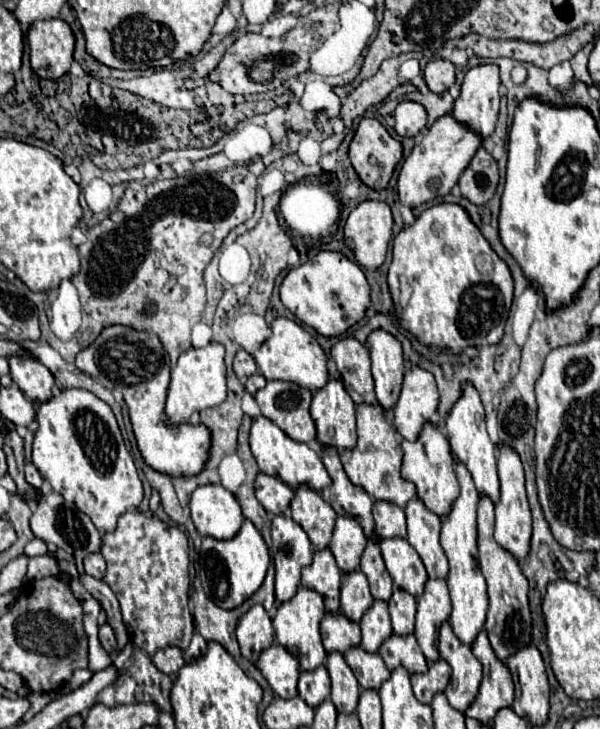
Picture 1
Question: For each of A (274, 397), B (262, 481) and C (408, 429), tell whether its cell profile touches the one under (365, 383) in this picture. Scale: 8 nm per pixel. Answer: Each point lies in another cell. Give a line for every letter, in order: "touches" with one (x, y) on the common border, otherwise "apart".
A: apart
B: apart
C: apart

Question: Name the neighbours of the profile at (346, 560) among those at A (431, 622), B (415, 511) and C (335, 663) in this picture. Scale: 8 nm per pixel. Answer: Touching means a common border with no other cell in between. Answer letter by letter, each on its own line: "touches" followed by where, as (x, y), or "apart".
A: apart
B: apart
C: apart

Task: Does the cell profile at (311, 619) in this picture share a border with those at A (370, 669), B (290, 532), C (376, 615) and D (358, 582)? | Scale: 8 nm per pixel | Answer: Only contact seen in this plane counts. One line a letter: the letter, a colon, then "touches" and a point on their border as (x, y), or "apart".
A: apart
B: touches (291, 597)
C: apart
D: apart

